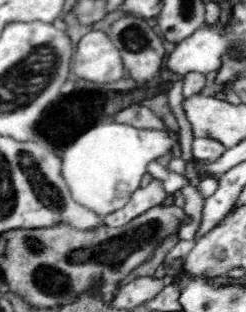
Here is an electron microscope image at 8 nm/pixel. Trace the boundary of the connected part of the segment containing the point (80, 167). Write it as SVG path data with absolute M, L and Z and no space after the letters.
M101 122L83 132L63 150L61 176L77 204L99 216L107 216L127 204L147 172L147 164L169 154L177 144L179 138L171 136L169 130L147 130L119 122Z

